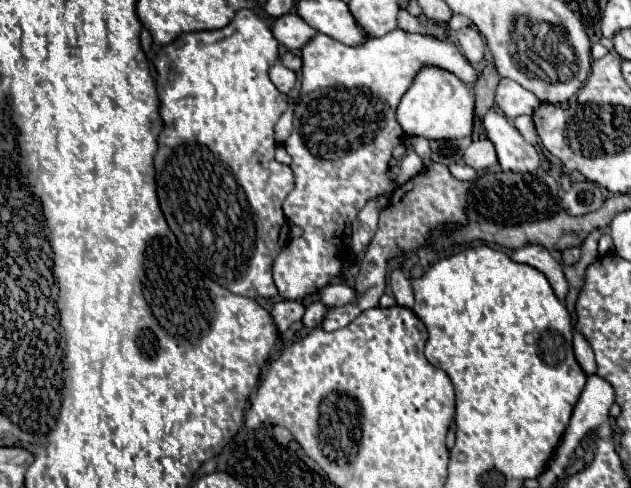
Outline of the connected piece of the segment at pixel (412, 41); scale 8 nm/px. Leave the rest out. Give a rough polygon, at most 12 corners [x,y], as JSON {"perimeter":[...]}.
{"perimeter":[[316,34],[284,142],[304,234],[282,298],[342,276],[350,226],[394,192],[396,106],[420,66],[476,82],[454,44]]}

